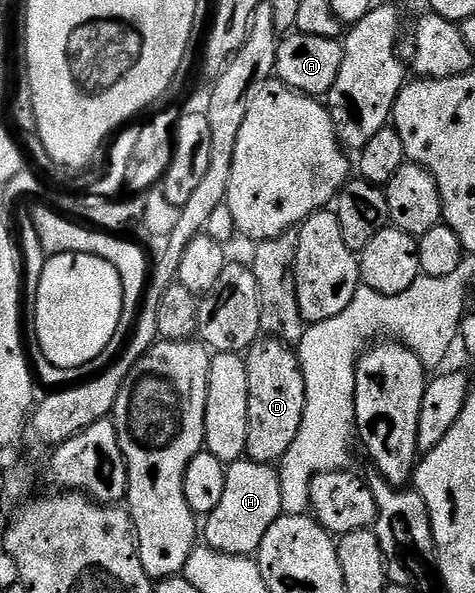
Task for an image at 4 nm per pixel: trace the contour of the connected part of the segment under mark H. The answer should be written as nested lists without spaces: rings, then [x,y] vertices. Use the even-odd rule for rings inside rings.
[[[249,459],[231,461],[226,465],[224,496],[216,511],[204,517],[205,544],[232,556],[250,557],[257,554],[264,535],[268,535],[268,527],[272,527],[280,516],[283,516],[282,488],[278,469]]]

